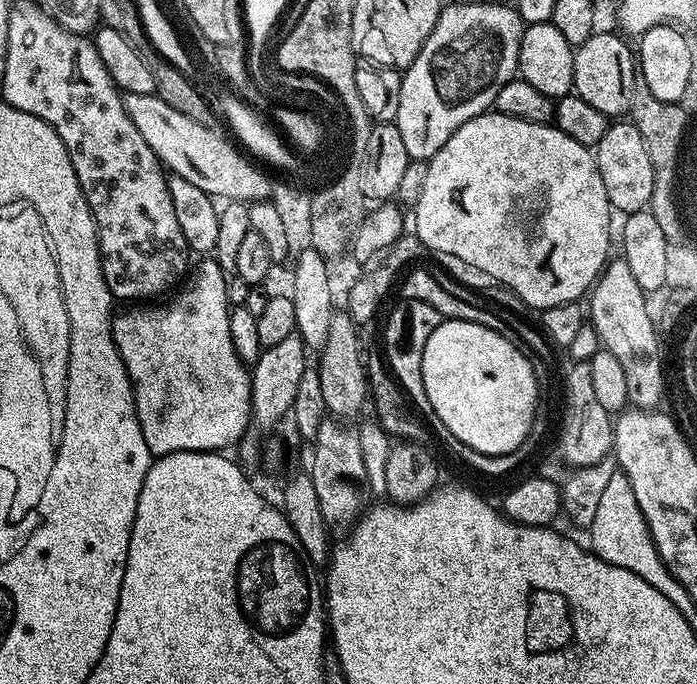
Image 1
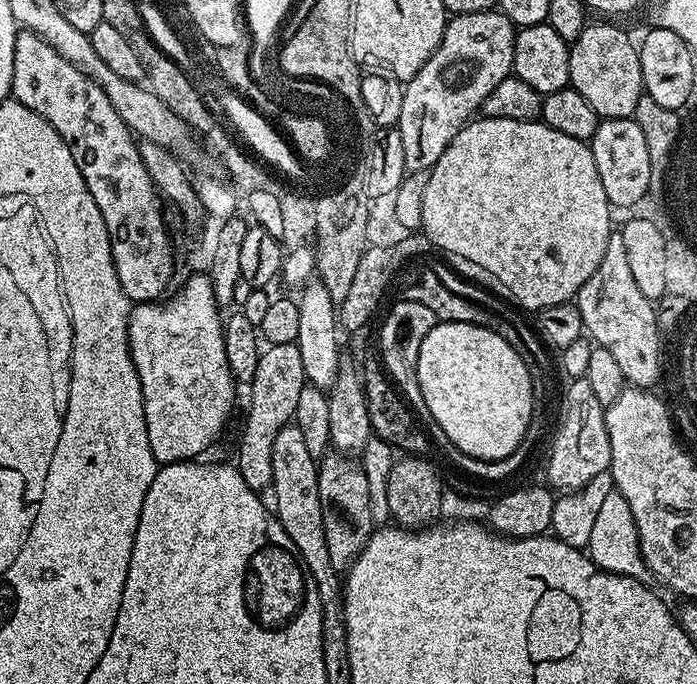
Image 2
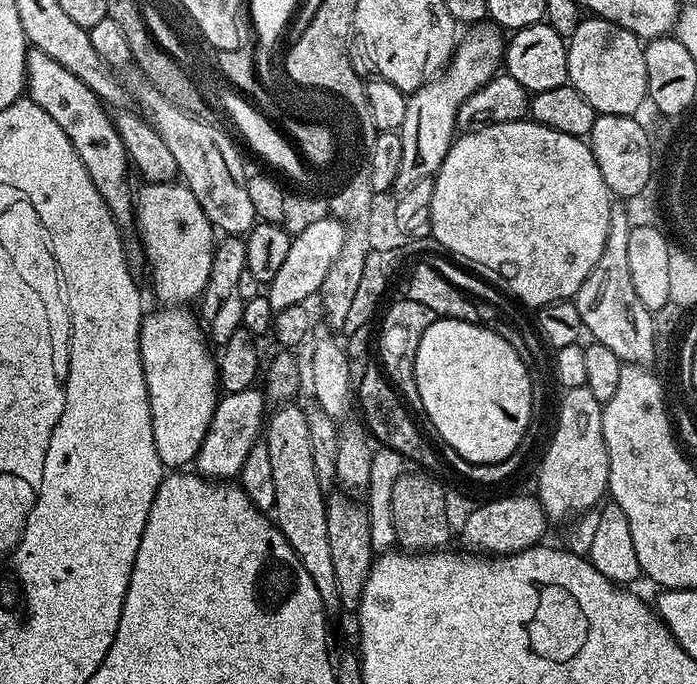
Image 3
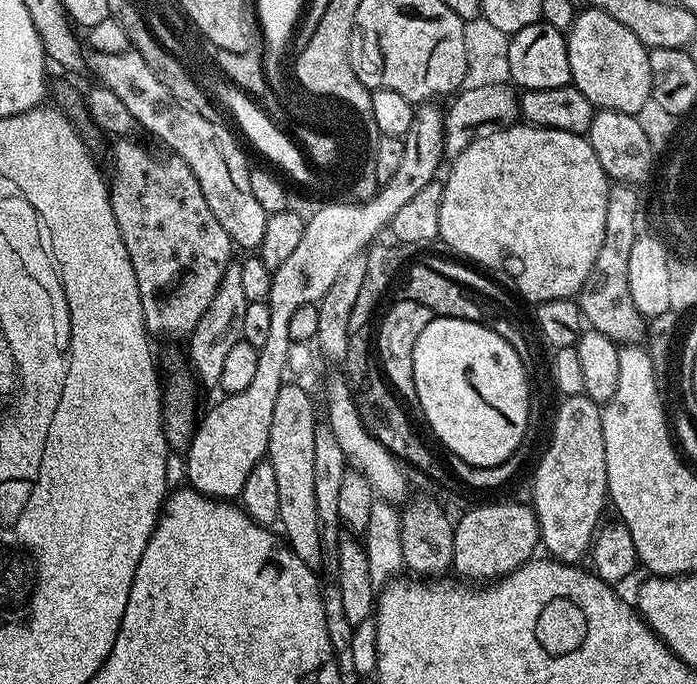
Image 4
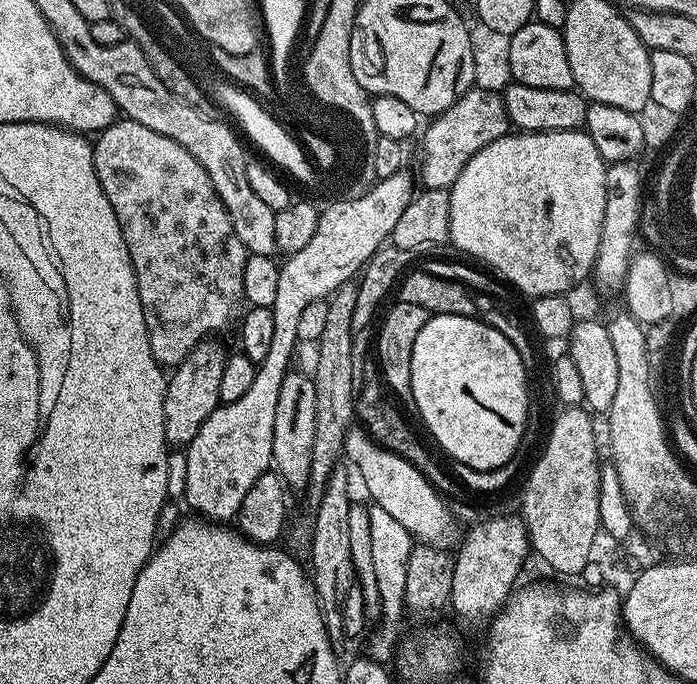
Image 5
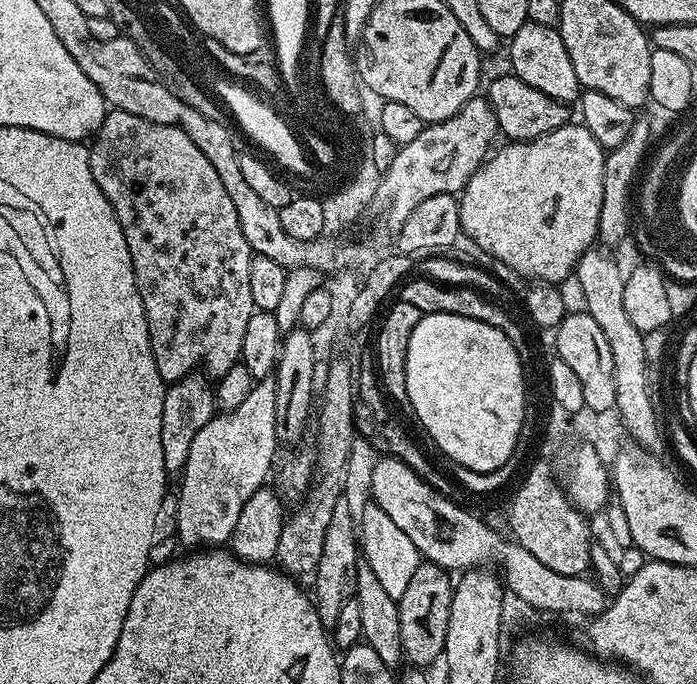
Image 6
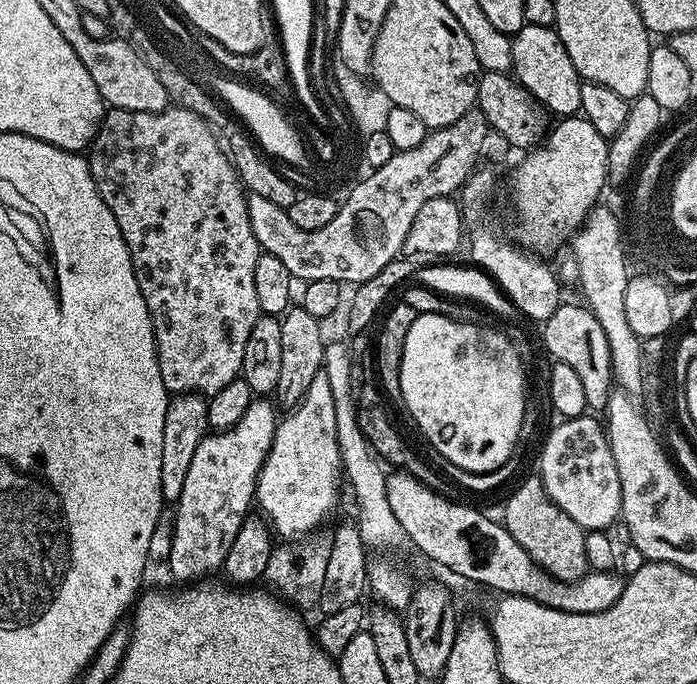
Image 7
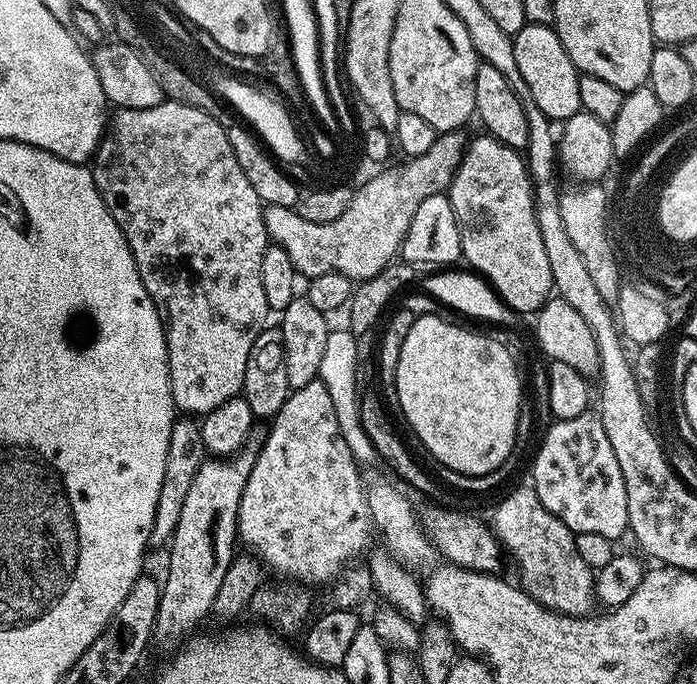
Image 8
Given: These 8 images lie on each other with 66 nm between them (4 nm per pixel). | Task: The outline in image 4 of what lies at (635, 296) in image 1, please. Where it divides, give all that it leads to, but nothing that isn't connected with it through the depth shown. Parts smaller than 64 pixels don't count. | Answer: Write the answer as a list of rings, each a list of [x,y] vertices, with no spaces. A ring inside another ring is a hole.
[[[613,183],[606,198],[606,234],[602,238],[602,250],[594,258],[594,266],[578,293],[578,303],[584,312],[587,327],[593,332],[606,334],[617,345],[640,344],[646,336],[646,317],[634,306],[630,298],[630,282],[626,279],[626,265],[630,262],[630,250],[638,235],[636,219],[640,216],[640,196],[631,184]]]

